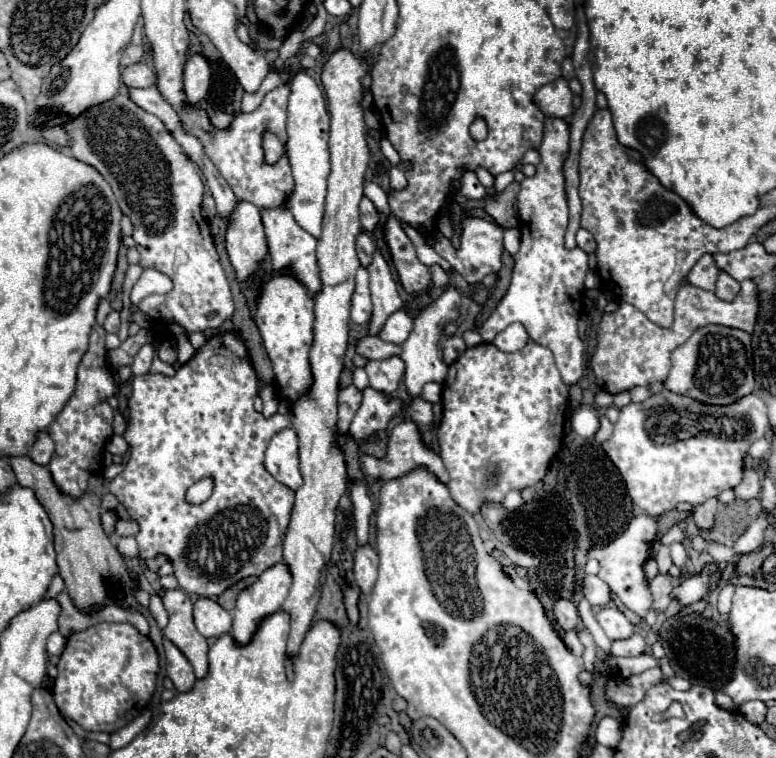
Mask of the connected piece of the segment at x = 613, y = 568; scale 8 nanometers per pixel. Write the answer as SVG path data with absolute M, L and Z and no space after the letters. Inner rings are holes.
M637 515L631 519L627 529L615 541L603 547L591 547L587 551L587 557L599 561L599 577L611 587L613 593L617 593L617 597L625 603L625 607L635 611L639 617L645 617L653 605L651 587L645 581L643 567L651 559L651 545L655 541L655 535L657 535L657 517Z

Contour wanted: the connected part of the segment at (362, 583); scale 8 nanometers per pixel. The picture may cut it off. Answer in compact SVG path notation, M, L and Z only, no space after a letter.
M369 545L359 547L355 551L355 567L353 567L355 583L365 597L369 597L373 591L373 585L377 579L377 565L379 565L377 553Z

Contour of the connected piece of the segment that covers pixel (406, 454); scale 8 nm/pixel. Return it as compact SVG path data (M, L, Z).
M407 421L407 423L399 423L393 431L391 431L391 437L389 437L389 449L387 449L387 457L385 459L375 459L375 457L369 457L369 455L361 455L359 457L359 465L361 465L361 471L367 475L367 477L373 477L373 479L385 479L385 481L391 481L391 479L399 479L407 473L411 473L413 469L419 469L419 467L425 467L429 473L433 473L441 483L449 483L449 473L441 461L441 457L435 453L435 451L427 451L427 447L423 447L423 443L419 443L419 431L415 431L415 423L413 421Z

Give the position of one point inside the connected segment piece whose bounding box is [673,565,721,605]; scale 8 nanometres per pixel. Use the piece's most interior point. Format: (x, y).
(689, 589)

